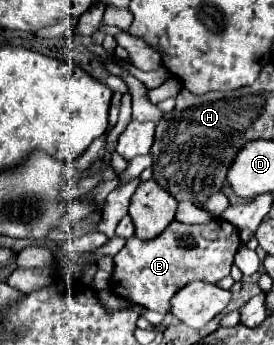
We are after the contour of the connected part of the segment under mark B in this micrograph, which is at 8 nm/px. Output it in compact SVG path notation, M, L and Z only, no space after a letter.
M214 219L206 225L172 221L158 237L150 241L142 241L138 237L130 237L126 241L126 245L114 257L110 289L122 299L166 315L170 313L170 299L176 295L176 291L180 291L180 287L192 281L218 283L222 277L230 275L230 267L240 245L242 241L238 229L224 219Z

